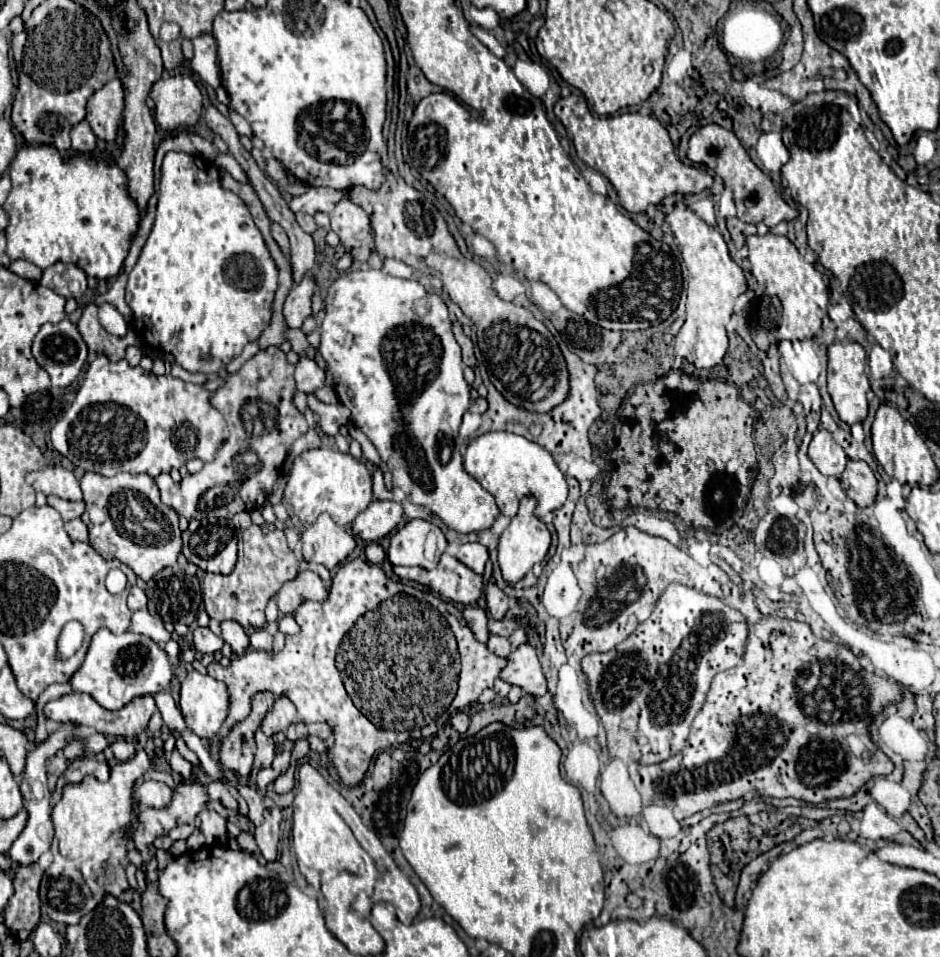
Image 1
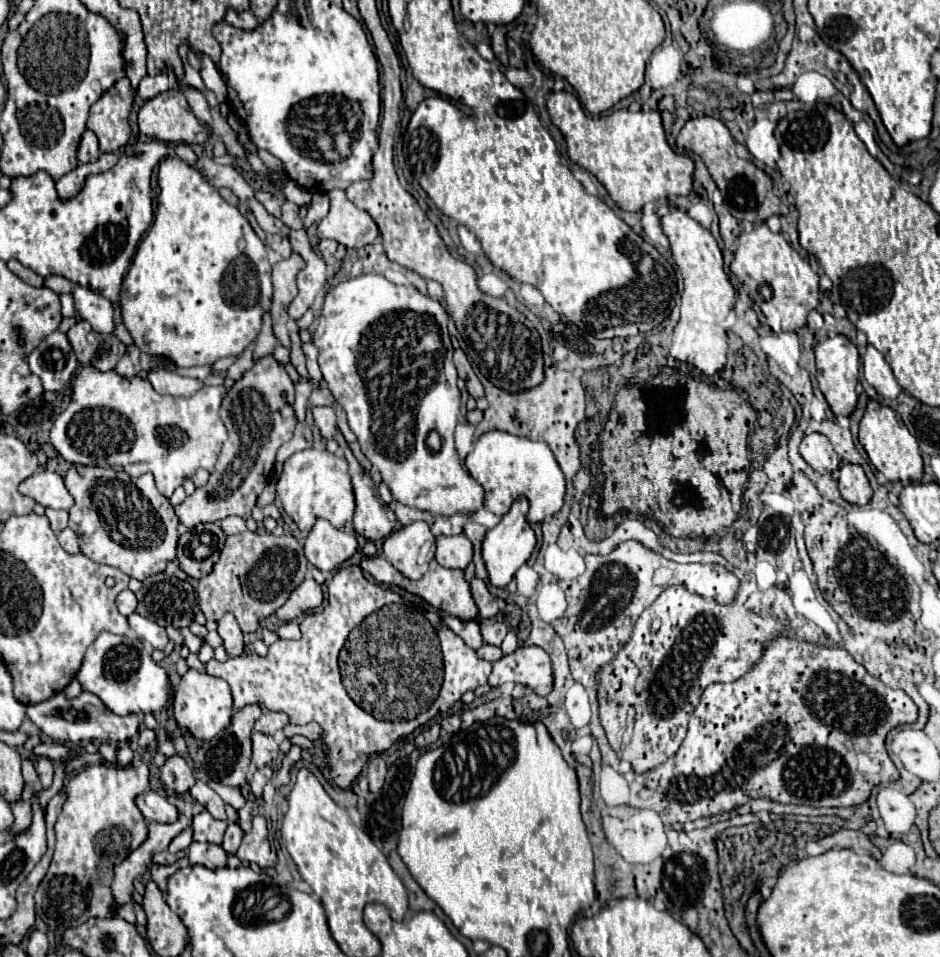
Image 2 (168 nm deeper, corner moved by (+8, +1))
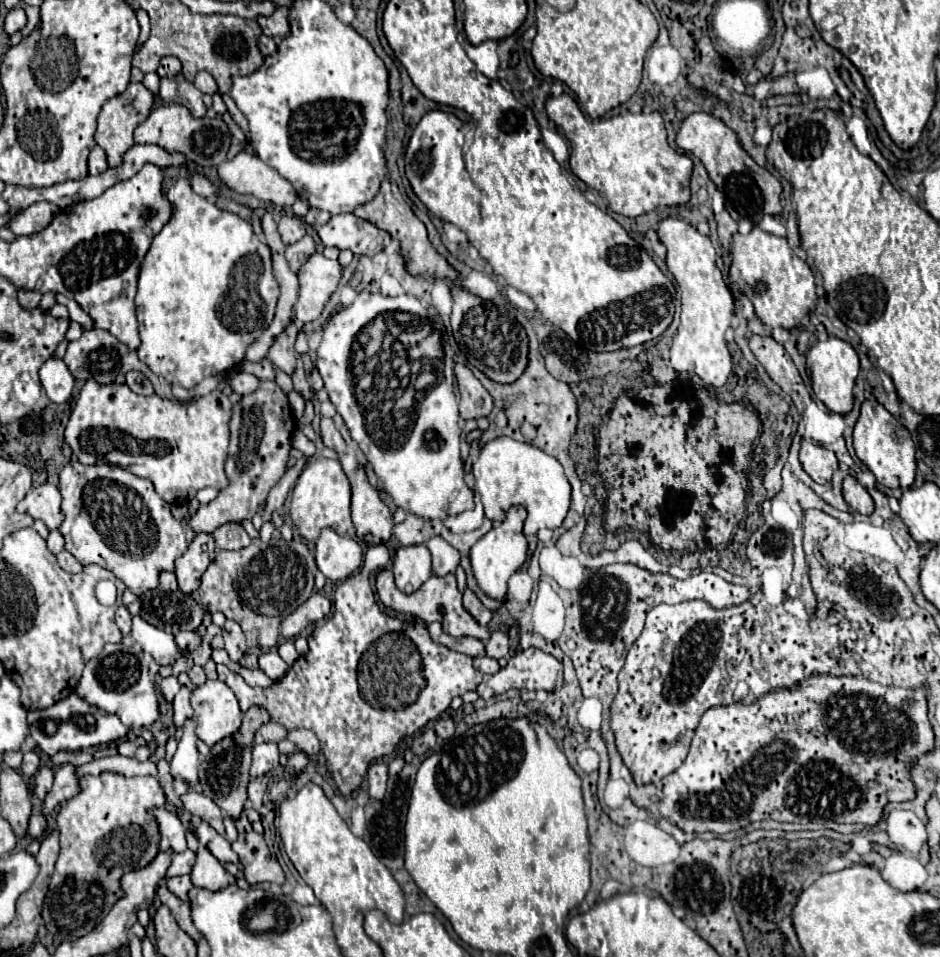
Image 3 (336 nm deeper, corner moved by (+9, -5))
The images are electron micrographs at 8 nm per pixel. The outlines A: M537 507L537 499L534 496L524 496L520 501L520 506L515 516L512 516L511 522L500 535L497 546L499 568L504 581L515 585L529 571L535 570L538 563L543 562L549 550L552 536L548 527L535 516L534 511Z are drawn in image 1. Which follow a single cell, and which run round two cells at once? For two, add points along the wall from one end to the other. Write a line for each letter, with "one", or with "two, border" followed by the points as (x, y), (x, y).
A: one

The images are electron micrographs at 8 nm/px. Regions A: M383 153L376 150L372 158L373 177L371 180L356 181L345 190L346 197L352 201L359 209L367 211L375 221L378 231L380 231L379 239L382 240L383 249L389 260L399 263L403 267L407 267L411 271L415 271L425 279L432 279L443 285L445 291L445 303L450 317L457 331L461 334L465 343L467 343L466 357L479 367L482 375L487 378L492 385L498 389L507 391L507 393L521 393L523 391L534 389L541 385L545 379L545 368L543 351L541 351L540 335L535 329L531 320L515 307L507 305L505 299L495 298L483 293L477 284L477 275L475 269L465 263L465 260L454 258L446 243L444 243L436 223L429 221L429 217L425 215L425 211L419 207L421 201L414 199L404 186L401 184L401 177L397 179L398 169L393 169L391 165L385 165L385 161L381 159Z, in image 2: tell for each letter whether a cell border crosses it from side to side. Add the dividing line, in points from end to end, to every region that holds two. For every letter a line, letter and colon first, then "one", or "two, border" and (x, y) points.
A: one

